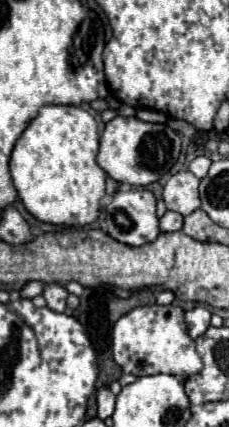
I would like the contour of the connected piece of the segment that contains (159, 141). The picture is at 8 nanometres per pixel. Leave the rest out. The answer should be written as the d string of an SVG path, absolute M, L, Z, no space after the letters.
M113 117L101 135L101 149L97 155L99 167L115 181L133 187L145 187L165 175L181 153L181 137L169 125L141 121L137 117Z

